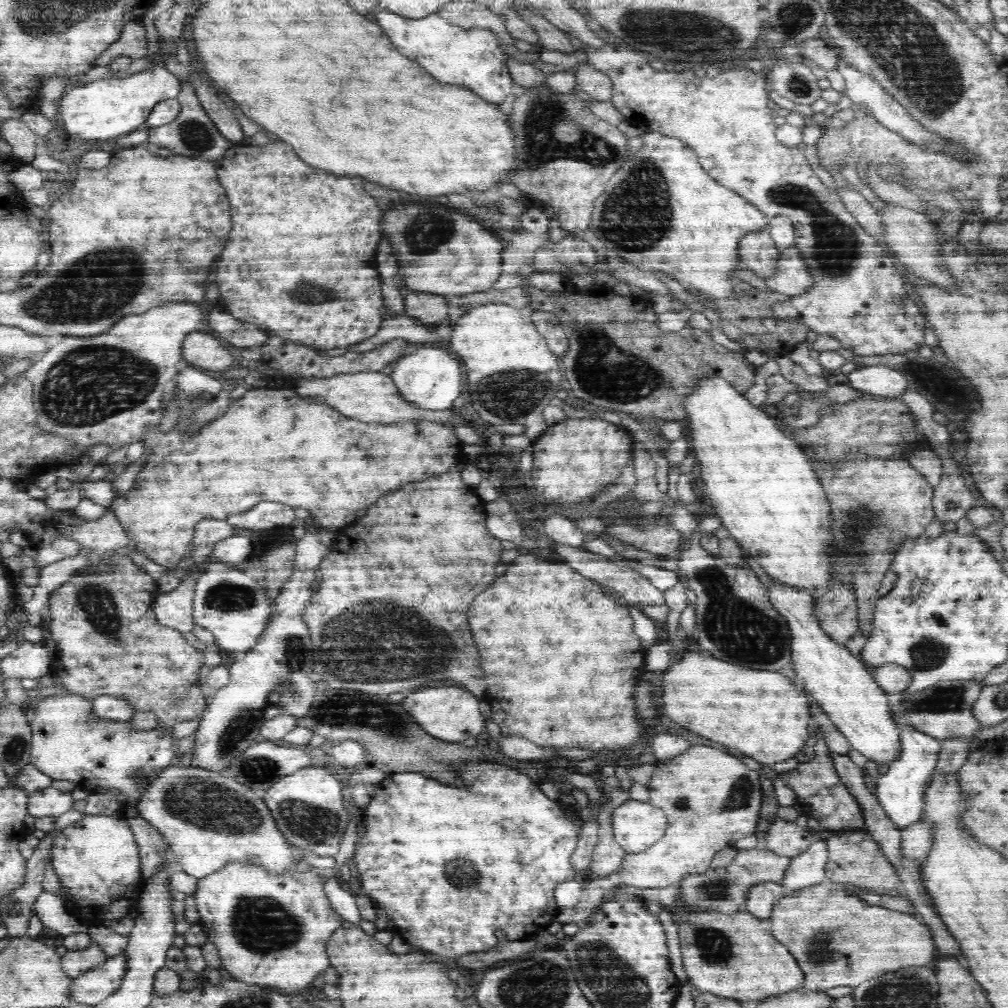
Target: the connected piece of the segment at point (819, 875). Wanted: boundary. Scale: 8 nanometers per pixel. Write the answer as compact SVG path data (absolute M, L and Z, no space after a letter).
M814 838L806 852L798 854L791 860L783 880L780 881L788 893L826 880L826 842L827 840Z

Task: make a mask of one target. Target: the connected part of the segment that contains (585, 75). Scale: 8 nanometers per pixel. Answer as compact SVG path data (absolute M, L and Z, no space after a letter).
M590 62L582 63L576 67L576 86L590 94L593 99L608 102L613 95L613 84L610 77L601 70L596 69Z

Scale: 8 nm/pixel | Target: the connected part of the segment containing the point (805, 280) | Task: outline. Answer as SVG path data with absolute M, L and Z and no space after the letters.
M790 246L780 252L779 258L776 259L775 274L771 275L770 280L766 280L768 288L789 298L810 291L812 283L815 282L814 277L808 274L798 250Z

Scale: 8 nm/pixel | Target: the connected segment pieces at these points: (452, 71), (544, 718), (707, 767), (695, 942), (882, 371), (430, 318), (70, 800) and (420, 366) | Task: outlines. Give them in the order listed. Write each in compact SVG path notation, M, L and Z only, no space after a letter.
M376 9L374 18L382 26L382 30L386 32L386 36L394 42L394 46L398 50L402 50L414 62L422 64L422 68L426 68L438 82L468 86L478 96L482 96L484 100L494 102L494 104L502 104L504 98L509 98L510 92L513 90L514 81L510 77L508 67L506 66L508 56L498 47L500 40L492 31L478 28L466 30L460 26L454 26L453 23L448 22L438 13L429 14L420 19L409 19L390 11L386 12L386 9Z
M530 554L518 556L506 570L504 576L500 576L486 592L482 592L472 604L468 618L470 628L474 634L474 644L478 644L480 658L482 658L482 670L485 673L485 686L487 695L485 699L489 702L492 710L491 718L498 724L502 734L512 737L522 737L532 740L538 746L556 746L560 748L582 748L590 751L626 751L634 745L638 745L647 734L646 727L640 725L643 718L636 711L636 701L634 701L634 680L644 672L644 652L647 650L642 646L642 642L634 633L634 623L628 605L621 601L616 601L610 597L603 587L596 584L588 578L582 578L579 572L576 572L568 563L550 564L536 560Z
M696 744L690 751L673 759L670 763L658 762L656 772L650 780L647 789L650 795L650 804L660 808L667 816L668 826L662 838L659 838L650 848L639 853L626 853L622 860L621 870L610 877L583 878L580 902L572 908L559 908L556 914L556 924L565 922L586 921L594 908L600 906L610 889L626 884L636 888L666 888L679 883L682 878L690 874L703 874L710 868L710 862L722 848L733 846L735 840L744 836L755 834L758 818L762 809L762 786L760 785L760 772L748 768L742 759L735 758L718 748Z
M698 910L698 912L688 912L690 913L690 916L688 916L688 920L684 921L688 922L690 926L681 926L680 929L682 929L682 932L680 932L680 936L682 936L682 942L680 942L680 950L681 950L681 957L683 962L683 967L685 971L687 972L687 983L691 984L696 989L699 989L700 992L710 992L712 994L715 994L716 996L719 996L720 998L731 998L732 1000L737 1000L737 1002L740 1002L741 1004L744 1004L744 1002L760 1002L760 1000L764 1000L764 998L768 998L768 996L780 996L780 994L788 994L788 992L794 992L794 991L800 991L803 990L803 972L802 969L798 966L798 963L796 962L796 959L794 958L793 954L790 954L790 951L786 946L784 946L781 942L778 942L777 938L774 938L774 935L771 932L771 929L768 925L768 922L765 922L763 919L758 918L756 915L750 913L749 911L736 911L735 914L722 914L721 912L714 912L714 911L706 911L706 910Z
M884 365L858 366L847 374L848 384L868 396L899 397L907 390L908 380L899 371Z
M406 292L404 311L424 326L442 326L448 320L448 303L442 295Z
M52 786L31 792L28 797L27 810L35 818L58 817L72 811L75 802L71 792L62 792Z
M431 345L417 348L412 354L404 354L392 366L390 378L407 405L431 411L453 410L454 401L463 397L462 363L442 345L437 348Z

